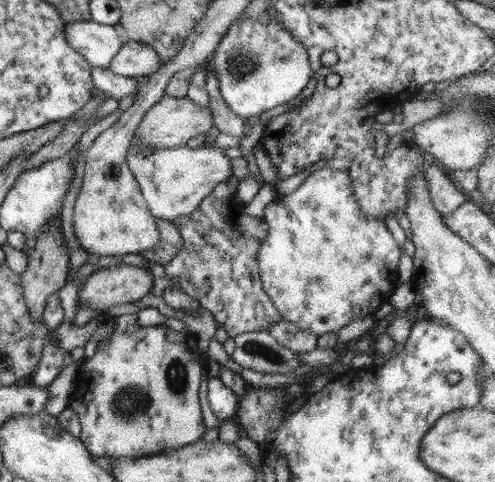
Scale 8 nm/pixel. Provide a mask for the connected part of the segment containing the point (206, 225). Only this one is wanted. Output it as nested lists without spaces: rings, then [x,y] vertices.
[[[220,182],[216,188],[202,200],[197,210],[188,216],[178,216],[172,220],[180,236],[183,247],[164,265],[167,278],[178,277],[178,287],[187,296],[194,298],[205,310],[212,312],[219,328],[224,329],[228,336],[235,337],[244,332],[267,332],[272,324],[282,320],[270,298],[262,289],[259,274],[258,251],[262,239],[268,234],[268,226],[264,218],[252,218],[244,211],[245,204],[240,201],[236,192],[227,182]]]

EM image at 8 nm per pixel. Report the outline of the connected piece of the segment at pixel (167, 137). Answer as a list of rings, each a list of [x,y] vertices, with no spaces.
[[[165,95],[144,114],[132,138],[130,151],[136,152],[138,143],[150,145],[152,150],[186,147],[190,138],[199,134],[206,135],[212,126],[215,124],[209,105],[196,104],[190,97],[176,98]]]

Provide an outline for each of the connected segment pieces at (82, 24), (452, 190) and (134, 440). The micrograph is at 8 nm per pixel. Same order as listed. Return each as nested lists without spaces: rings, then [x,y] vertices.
[[[92,20],[66,22],[66,41],[96,68],[108,69],[125,39],[118,26]]]
[[[437,163],[426,165],[426,179],[430,189],[430,199],[434,207],[442,214],[452,214],[468,195],[452,181]]]
[[[135,313],[122,314],[120,318],[117,318],[117,324],[115,324],[115,330],[112,336],[108,336],[108,340],[98,342],[98,348],[96,349],[96,353],[91,360],[85,360],[80,364],[77,386],[67,404],[68,408],[76,412],[78,419],[80,419],[82,430],[80,439],[82,439],[82,443],[84,443],[84,446],[86,446],[92,456],[109,457],[111,460],[114,458],[146,458],[146,456],[171,452],[172,450],[176,450],[176,448],[180,448],[180,446],[194,444],[200,441],[200,438],[204,437],[204,434],[209,429],[204,425],[204,420],[202,419],[198,390],[200,390],[200,384],[202,384],[202,374],[207,373],[207,363],[201,359],[201,354],[199,354],[198,336],[189,334],[188,332],[180,334],[164,325],[144,327],[139,324]]]

